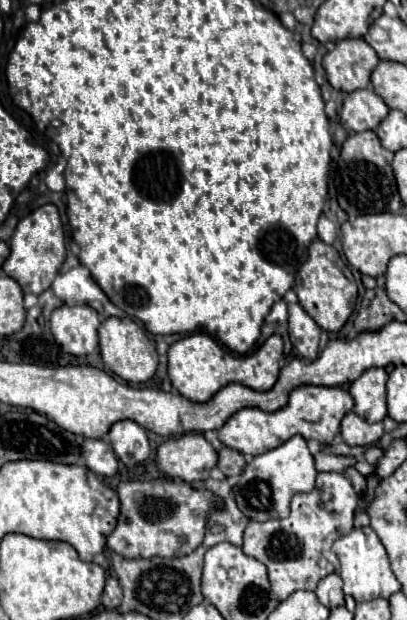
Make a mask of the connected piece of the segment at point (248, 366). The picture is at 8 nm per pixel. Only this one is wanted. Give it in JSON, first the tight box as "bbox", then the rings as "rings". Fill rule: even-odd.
{"bbox":[168,332,282,402],"rings":[[[196,332],[174,342],[168,350],[168,376],[172,386],[192,402],[206,402],[226,384],[238,382],[252,390],[270,390],[278,378],[282,366],[282,338],[270,336],[254,354],[230,354],[212,336]]]}

